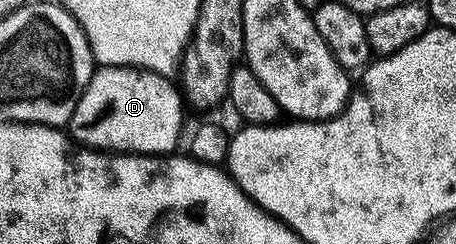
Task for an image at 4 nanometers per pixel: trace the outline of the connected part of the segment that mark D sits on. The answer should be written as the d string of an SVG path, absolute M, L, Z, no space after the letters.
M103 66L95 69L92 80L86 86L86 90L80 96L76 108L72 112L68 123L68 133L75 143L81 144L87 148L93 148L103 152L121 152L124 154L160 154L169 155L170 150L178 142L178 137L182 134L182 106L184 107L183 97L177 85L170 83L171 79L165 74L156 74L153 70L143 70L136 66Z

